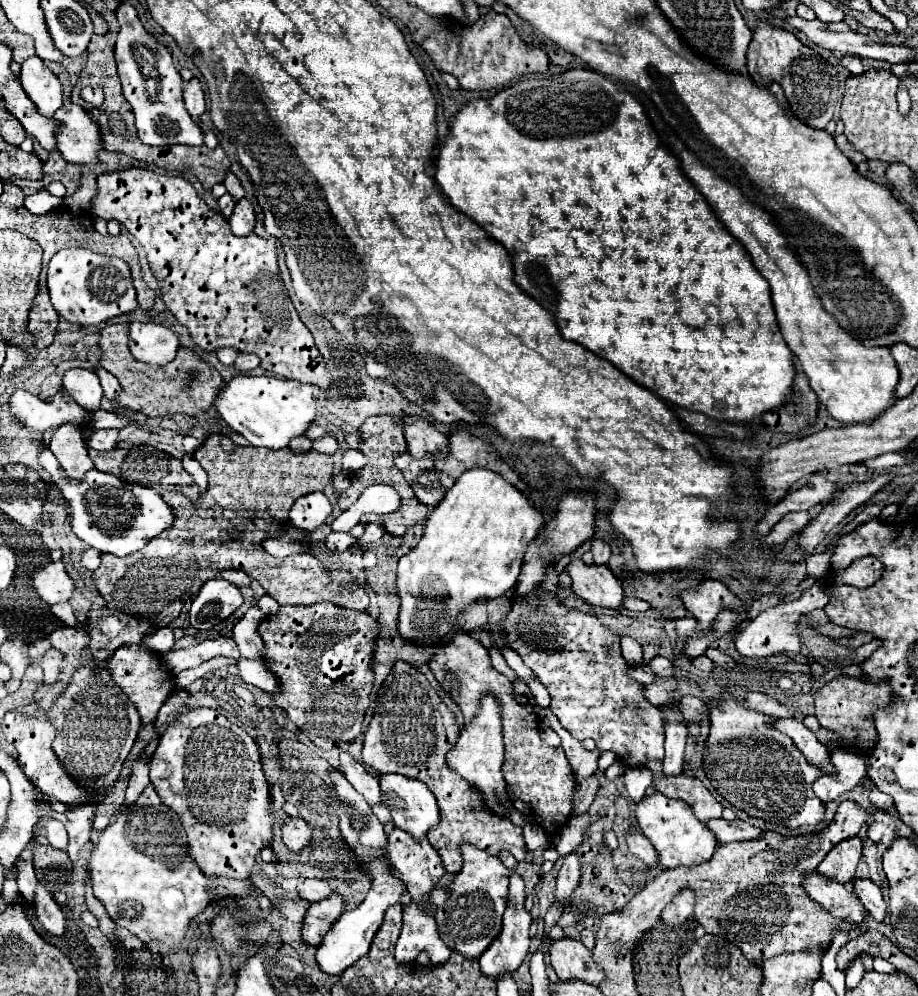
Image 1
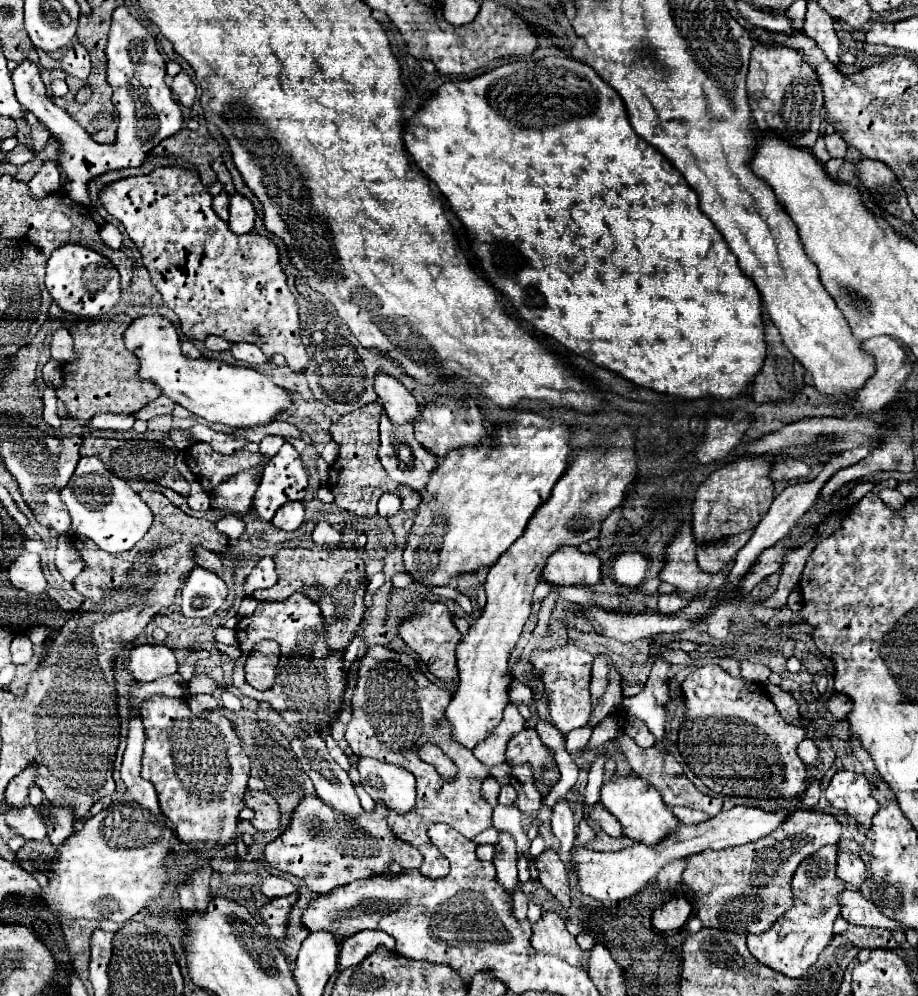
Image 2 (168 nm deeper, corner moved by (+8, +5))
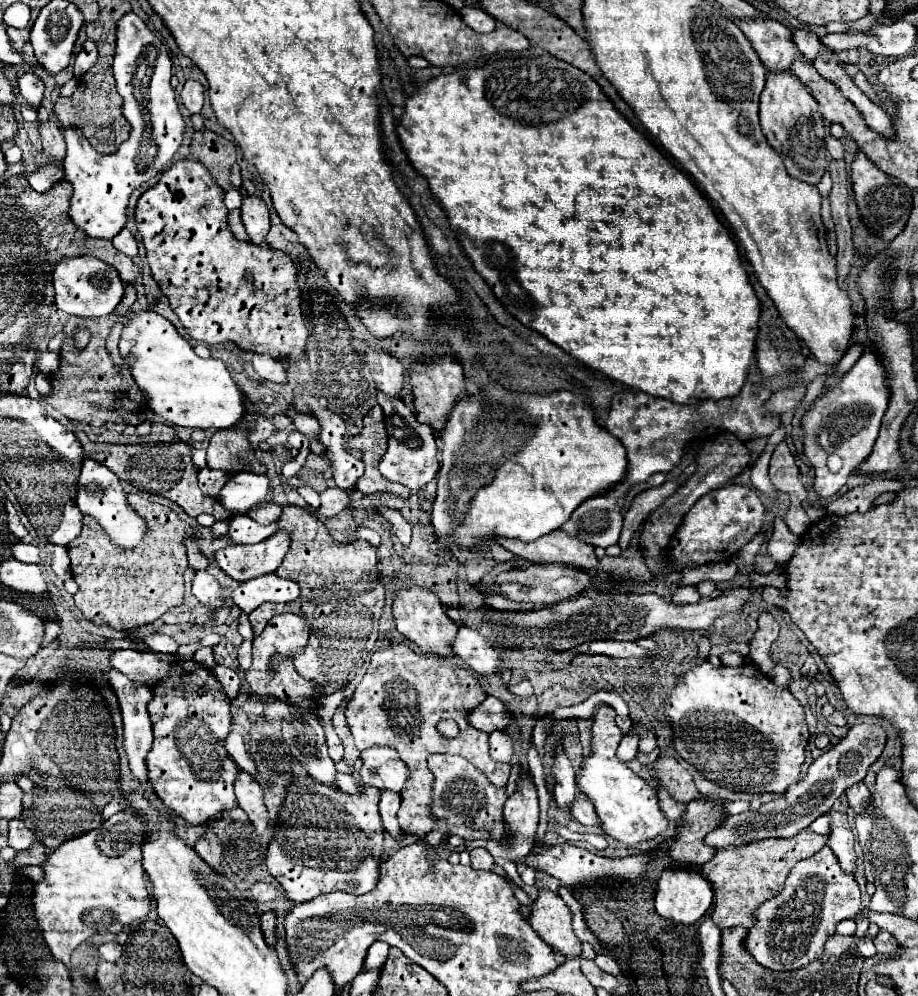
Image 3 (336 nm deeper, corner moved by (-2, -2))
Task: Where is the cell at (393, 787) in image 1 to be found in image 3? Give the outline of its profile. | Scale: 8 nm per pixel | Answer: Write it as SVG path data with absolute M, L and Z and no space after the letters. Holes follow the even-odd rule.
M372 747L370 751L362 751L360 759L364 761L360 779L364 785L376 787L380 791L396 791L400 793L410 779L410 769L392 747Z

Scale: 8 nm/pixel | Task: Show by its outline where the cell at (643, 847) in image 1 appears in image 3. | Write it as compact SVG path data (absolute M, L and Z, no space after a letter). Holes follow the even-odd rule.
M578 795L576 801L572 803L572 815L578 823L582 825L590 825L590 827L600 827L598 823L598 815L594 811L594 805L590 803L590 799L586 799L584 795Z

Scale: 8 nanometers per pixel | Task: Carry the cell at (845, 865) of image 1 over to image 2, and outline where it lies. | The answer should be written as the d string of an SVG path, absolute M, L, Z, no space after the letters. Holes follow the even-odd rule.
M822 846L812 856L804 858L792 876L792 908L780 916L770 930L760 936L748 936L750 954L790 978L800 978L818 958L818 954L828 946L832 938L832 924L840 916L840 894L846 884L836 876L836 846Z

